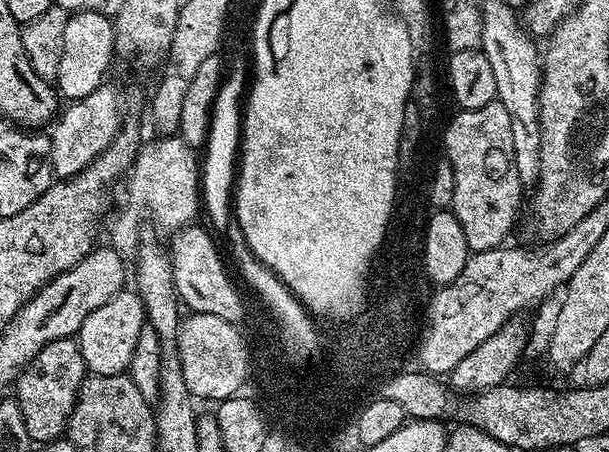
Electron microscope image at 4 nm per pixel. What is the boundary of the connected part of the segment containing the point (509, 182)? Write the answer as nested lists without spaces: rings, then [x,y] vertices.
[[[498,101],[486,104],[482,108],[460,110],[452,118],[448,131],[444,134],[446,160],[454,168],[454,200],[450,207],[456,215],[462,232],[466,232],[466,244],[469,251],[495,250],[505,245],[504,237],[512,230],[516,222],[516,209],[520,206],[522,183],[516,171],[514,160],[514,132],[510,132],[510,115]]]

